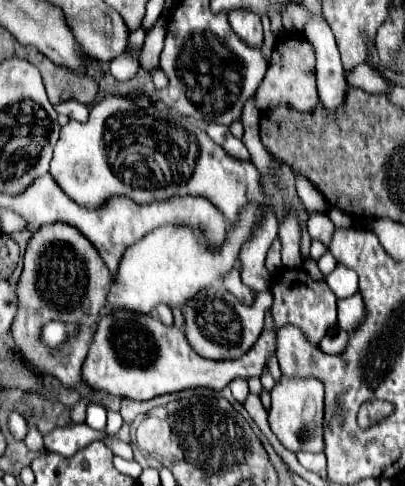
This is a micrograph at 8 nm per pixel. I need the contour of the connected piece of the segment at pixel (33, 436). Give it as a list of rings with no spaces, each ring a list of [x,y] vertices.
[[[29,420],[29,432],[27,432],[27,438],[25,438],[25,446],[31,451],[40,451],[44,448],[43,436],[39,430],[31,424],[31,420]]]

